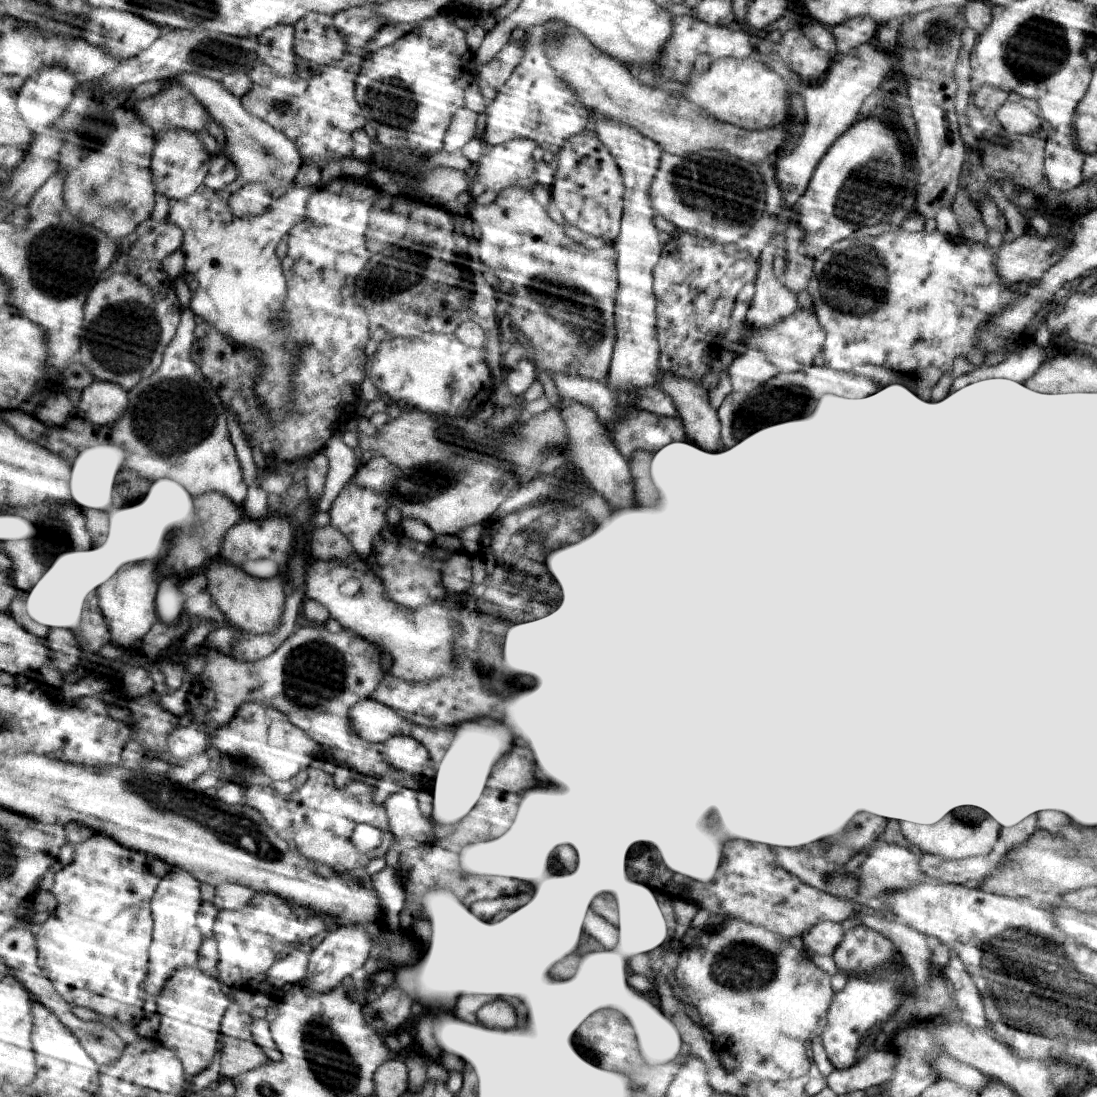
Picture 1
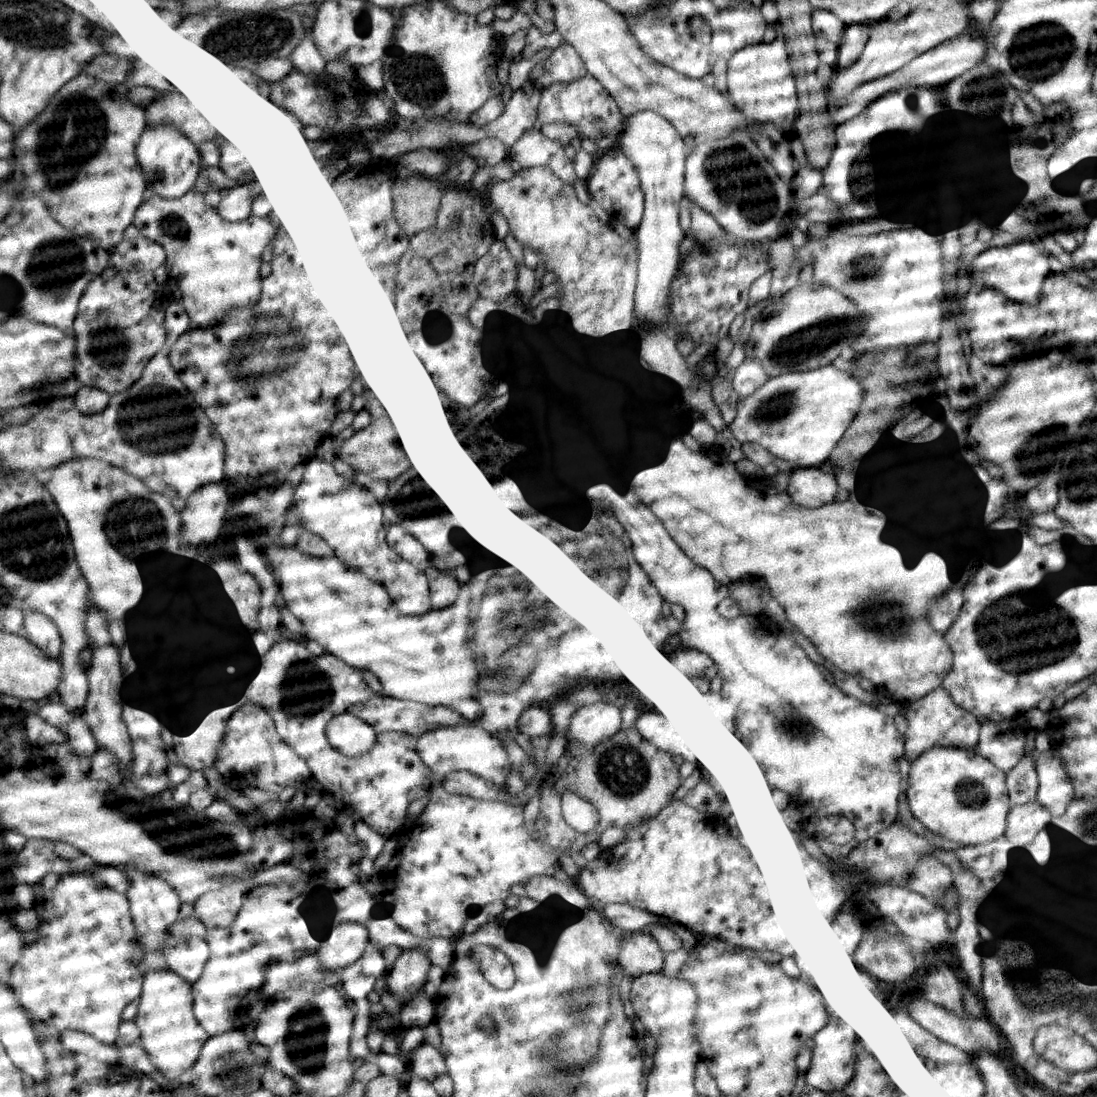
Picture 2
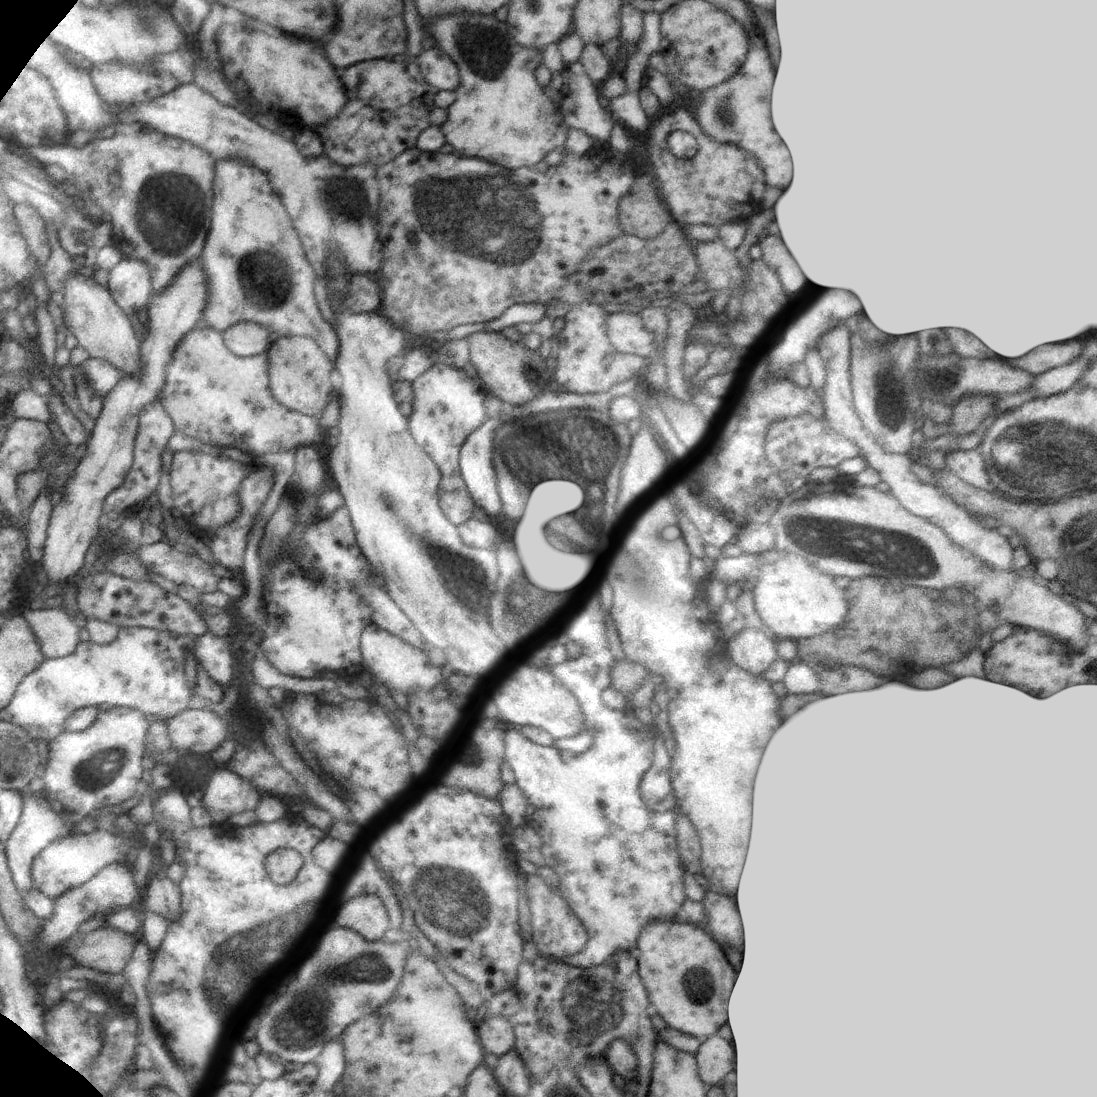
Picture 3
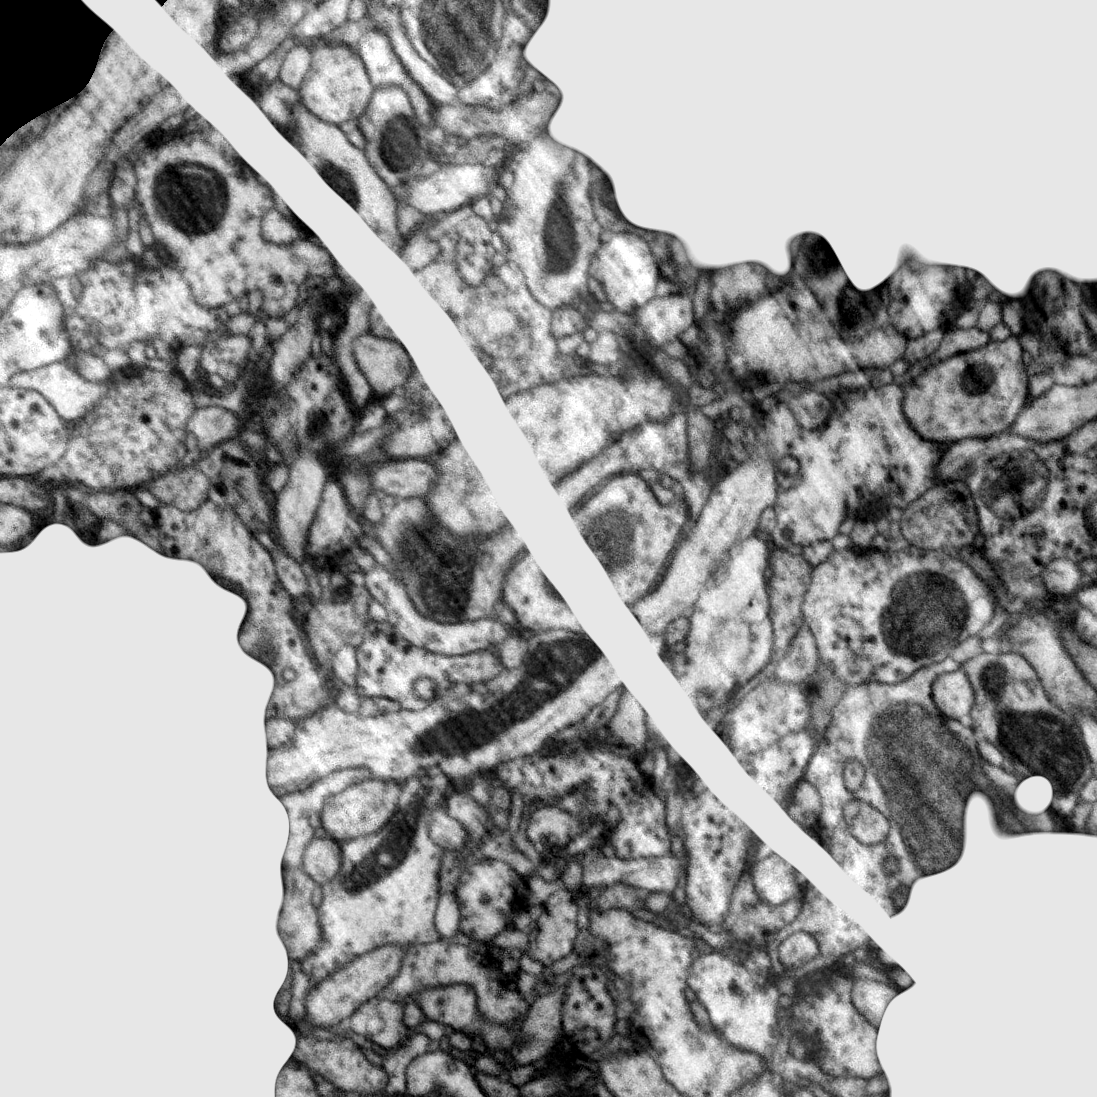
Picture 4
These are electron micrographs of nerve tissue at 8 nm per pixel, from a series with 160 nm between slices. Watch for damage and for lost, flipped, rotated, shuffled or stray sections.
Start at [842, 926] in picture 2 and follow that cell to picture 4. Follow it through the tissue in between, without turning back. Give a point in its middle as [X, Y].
[1061, 576]

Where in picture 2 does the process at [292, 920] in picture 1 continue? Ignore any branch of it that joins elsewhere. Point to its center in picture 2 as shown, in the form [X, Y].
[275, 919]

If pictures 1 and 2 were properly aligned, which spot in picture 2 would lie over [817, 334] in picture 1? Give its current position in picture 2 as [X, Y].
[830, 324]

